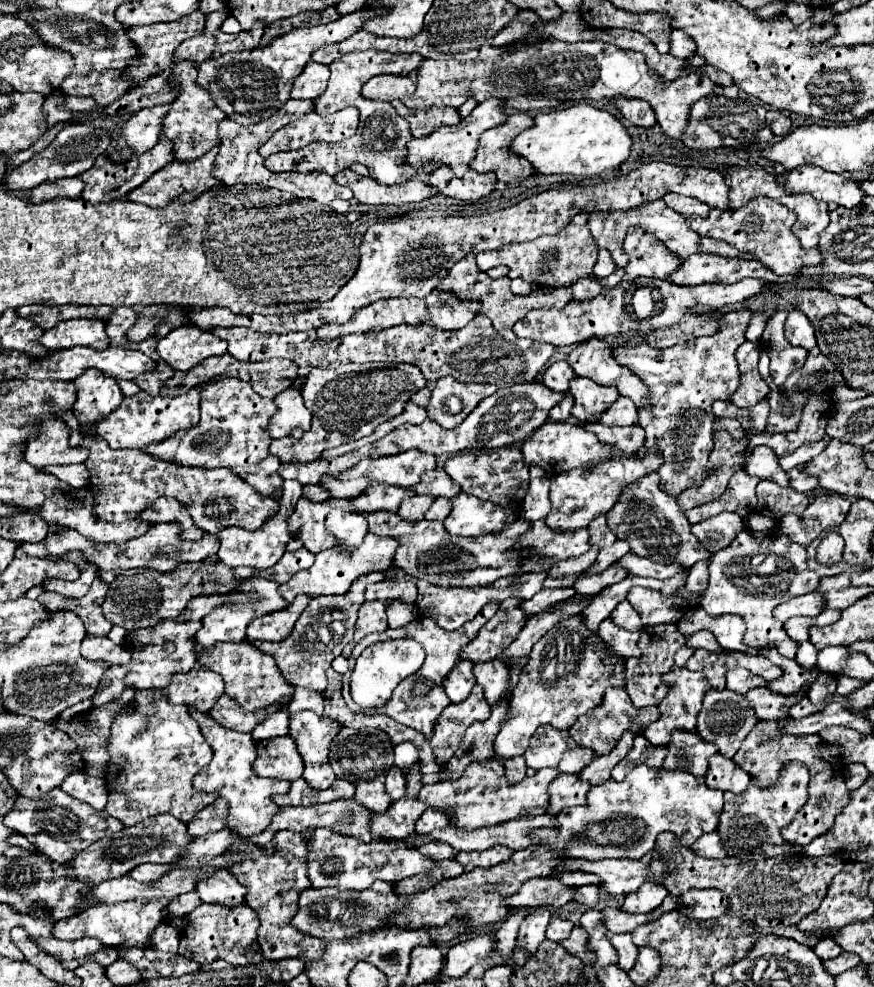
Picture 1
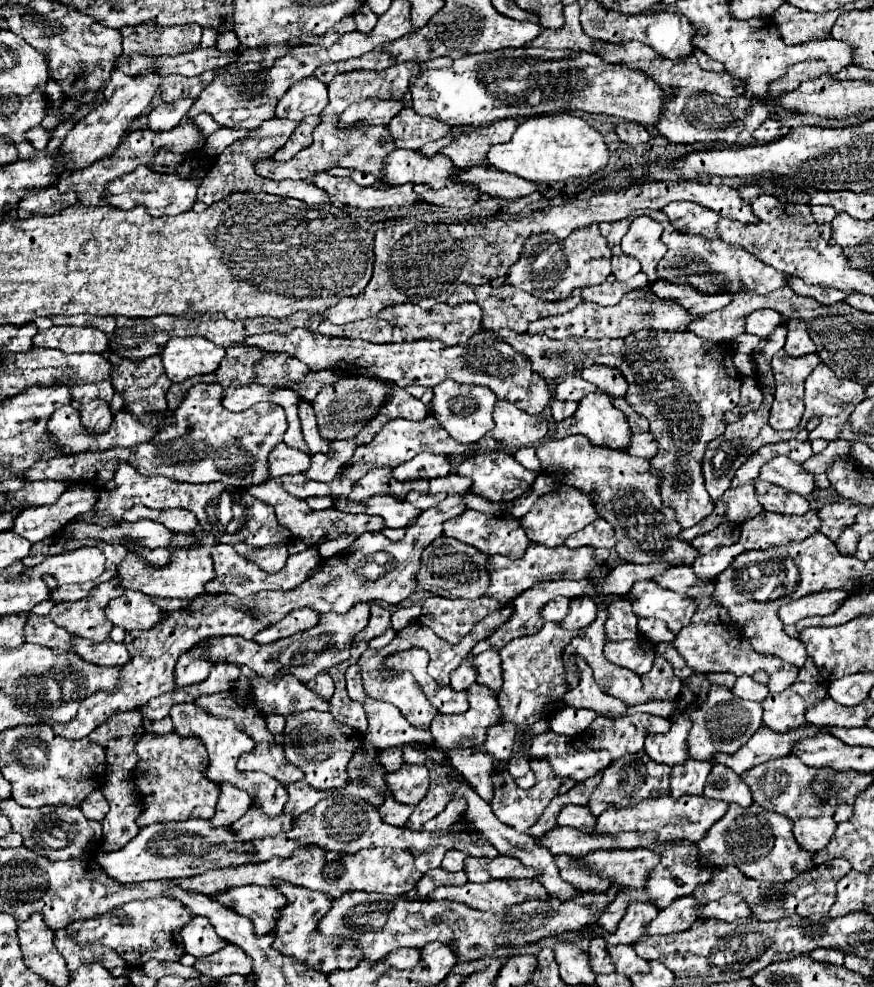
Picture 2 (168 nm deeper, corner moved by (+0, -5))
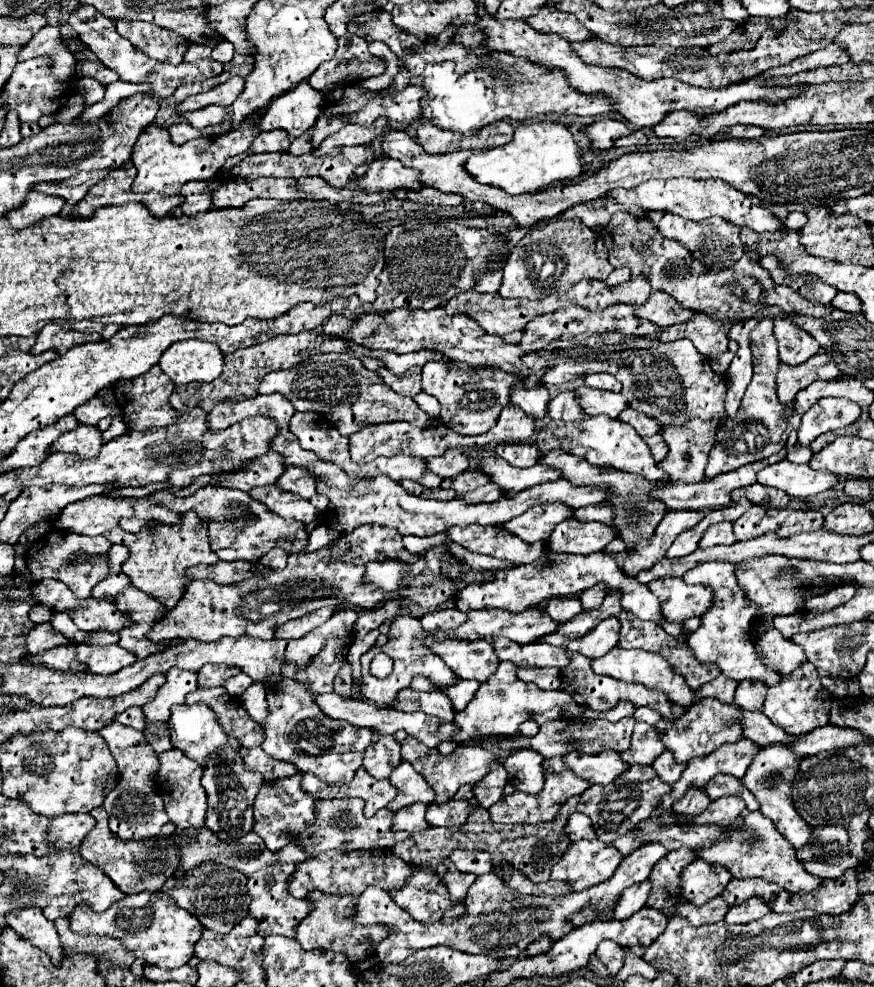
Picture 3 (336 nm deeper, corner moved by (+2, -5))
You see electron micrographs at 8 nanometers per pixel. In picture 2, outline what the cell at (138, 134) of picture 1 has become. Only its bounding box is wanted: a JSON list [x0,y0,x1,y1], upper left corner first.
[148,97,196,131]

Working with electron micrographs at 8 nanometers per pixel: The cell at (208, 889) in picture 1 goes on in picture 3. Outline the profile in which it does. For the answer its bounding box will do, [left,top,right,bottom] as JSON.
[248,863,310,937]

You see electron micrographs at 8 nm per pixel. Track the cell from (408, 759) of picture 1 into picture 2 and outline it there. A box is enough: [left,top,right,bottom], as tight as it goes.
[378,749,402,773]

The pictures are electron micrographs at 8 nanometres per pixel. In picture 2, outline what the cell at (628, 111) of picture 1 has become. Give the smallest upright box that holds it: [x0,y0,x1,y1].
[616,123,650,145]

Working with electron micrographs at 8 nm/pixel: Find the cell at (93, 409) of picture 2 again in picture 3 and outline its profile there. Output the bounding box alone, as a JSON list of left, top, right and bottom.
[52,423,102,457]

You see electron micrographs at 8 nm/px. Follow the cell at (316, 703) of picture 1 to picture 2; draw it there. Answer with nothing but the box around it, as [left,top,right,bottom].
[306,673,334,699]

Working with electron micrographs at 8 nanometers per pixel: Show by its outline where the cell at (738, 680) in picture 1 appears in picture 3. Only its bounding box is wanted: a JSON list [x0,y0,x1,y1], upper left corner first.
[734,681,766,711]

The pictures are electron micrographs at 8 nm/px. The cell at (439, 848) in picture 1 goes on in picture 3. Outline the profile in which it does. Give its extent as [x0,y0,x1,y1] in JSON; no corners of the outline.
[448,851,492,875]

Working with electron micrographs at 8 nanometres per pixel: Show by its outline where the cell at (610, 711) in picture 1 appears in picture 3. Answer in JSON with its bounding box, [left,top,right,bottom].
[620,723,664,765]

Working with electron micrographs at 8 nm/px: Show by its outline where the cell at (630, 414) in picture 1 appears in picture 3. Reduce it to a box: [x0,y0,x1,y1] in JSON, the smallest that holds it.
[618,407,660,437]

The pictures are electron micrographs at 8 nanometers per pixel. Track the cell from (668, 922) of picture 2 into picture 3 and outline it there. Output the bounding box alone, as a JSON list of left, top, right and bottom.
[672,897,728,927]

